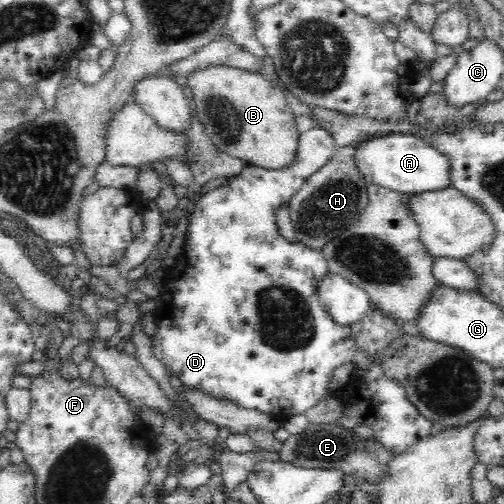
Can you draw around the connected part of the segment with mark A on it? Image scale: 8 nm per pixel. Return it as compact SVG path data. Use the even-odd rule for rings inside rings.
M390 134L359 143L355 161L370 183L390 190L413 195L453 187L448 157L420 136Z

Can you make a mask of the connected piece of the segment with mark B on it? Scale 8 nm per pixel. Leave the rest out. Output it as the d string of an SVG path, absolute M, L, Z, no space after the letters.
M208 66L186 79L193 92L197 120L216 148L266 170L285 169L295 163L300 133L281 88L264 79L260 72L228 66Z

